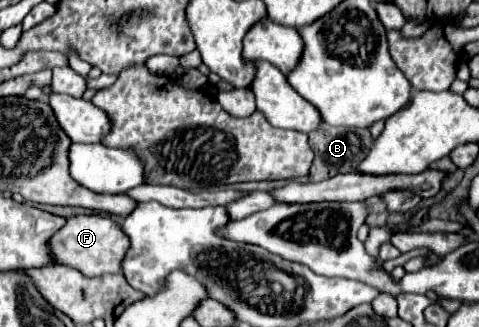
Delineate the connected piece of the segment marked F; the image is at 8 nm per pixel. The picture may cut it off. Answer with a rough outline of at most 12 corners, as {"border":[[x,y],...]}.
{"border":[[78,214],[48,240],[50,258],[84,276],[120,272],[128,236]]}

